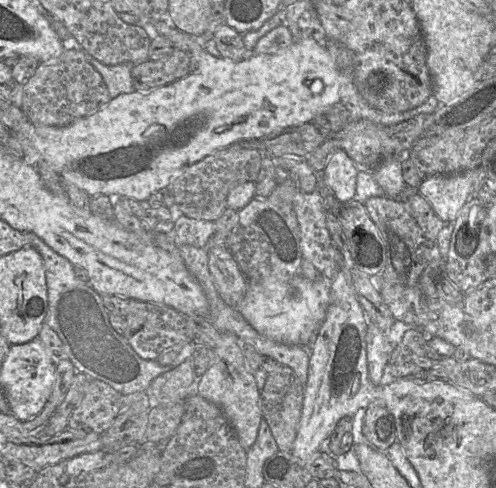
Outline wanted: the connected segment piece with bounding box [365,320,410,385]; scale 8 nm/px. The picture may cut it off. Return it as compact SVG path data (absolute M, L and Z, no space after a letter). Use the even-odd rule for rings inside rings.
M395 320L390 330L383 332L368 321L368 329L365 337L366 356L369 378L373 384L381 384L384 368L390 354L409 328L405 323Z

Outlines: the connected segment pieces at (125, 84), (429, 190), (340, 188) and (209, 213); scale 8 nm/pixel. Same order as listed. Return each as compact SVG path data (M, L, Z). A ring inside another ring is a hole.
M88 55L88 60L103 77L111 99L135 90L132 78L134 63L124 62L116 65L106 65L90 55Z
M470 170L451 175L432 175L424 178L418 191L428 200L444 224L454 223L459 211L472 196L472 187L476 180L476 174L477 170Z
M336 150L329 158L323 172L318 175L322 182L340 202L353 199L359 170L344 150Z
M231 146L220 148L192 164L171 182L167 189L182 215L199 220L216 221L225 211L229 191L237 184L255 182L261 168L262 154L254 148Z

